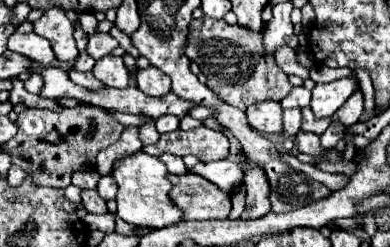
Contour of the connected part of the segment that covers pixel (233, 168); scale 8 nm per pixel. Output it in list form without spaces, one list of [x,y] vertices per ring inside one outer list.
[[[229,158],[223,162],[209,162],[209,164],[199,162],[197,166],[189,168],[189,172],[211,180],[213,184],[217,184],[225,192],[233,192],[239,184],[243,184],[241,164],[235,160],[229,160]]]

